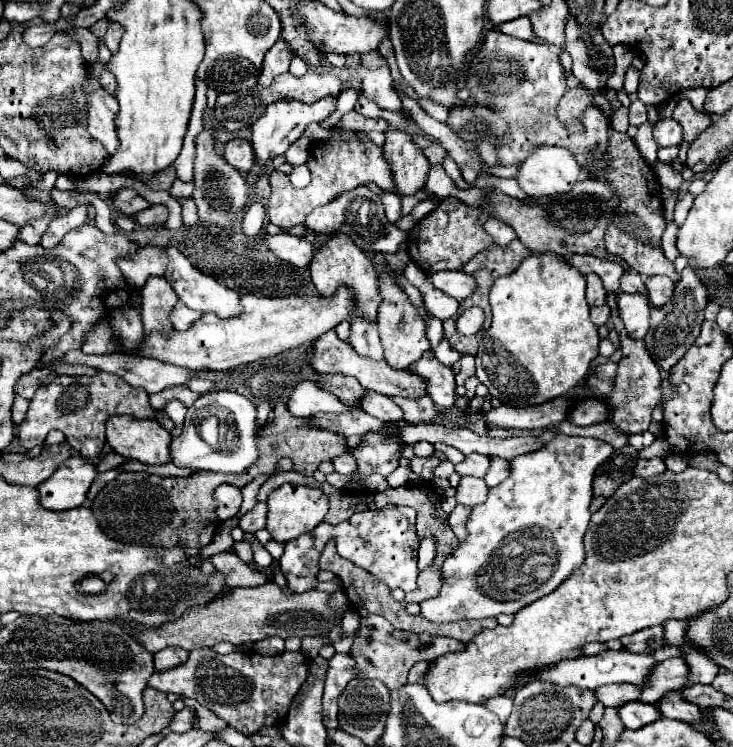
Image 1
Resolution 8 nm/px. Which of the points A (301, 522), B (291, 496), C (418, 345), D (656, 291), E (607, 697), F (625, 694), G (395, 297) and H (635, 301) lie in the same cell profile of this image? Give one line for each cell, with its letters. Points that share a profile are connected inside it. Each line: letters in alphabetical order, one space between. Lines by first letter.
A B
C G
D
E F
H

